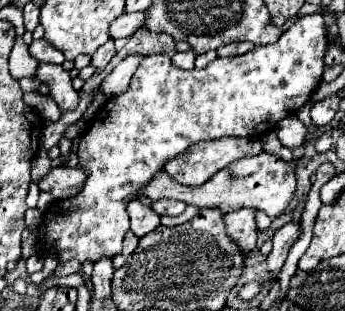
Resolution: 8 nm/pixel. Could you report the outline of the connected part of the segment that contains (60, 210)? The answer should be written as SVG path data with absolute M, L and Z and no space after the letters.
M301 17L291 25L277 43L261 45L239 57L221 57L211 61L205 69L183 71L171 63L169 55L149 55L141 61L133 73L131 85L125 93L111 97L103 105L103 117L95 117L83 137L79 139L79 169L87 171L83 193L57 201L45 211L43 221L37 227L39 249L55 251L57 263L77 259L97 261L103 255L113 259L123 245L123 235L130 229L129 216L125 211L125 199L139 197L141 189L151 183L155 173L163 171L165 163L183 155L191 145L203 139L221 137L261 137L269 133L275 123L295 113L319 85L325 69L325 53L329 49L329 37L323 17Z

